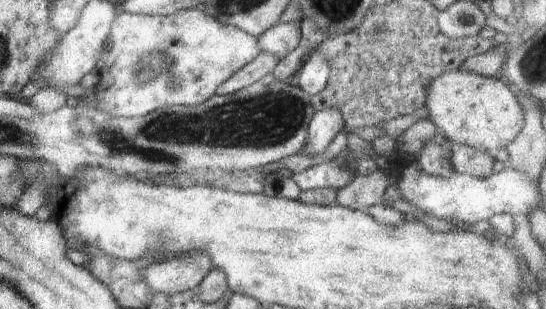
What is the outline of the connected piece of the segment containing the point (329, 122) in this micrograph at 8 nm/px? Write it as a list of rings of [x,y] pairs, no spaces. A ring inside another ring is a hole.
[[[321,110],[314,113],[309,124],[305,154],[323,154],[343,128],[340,113],[335,110]]]

